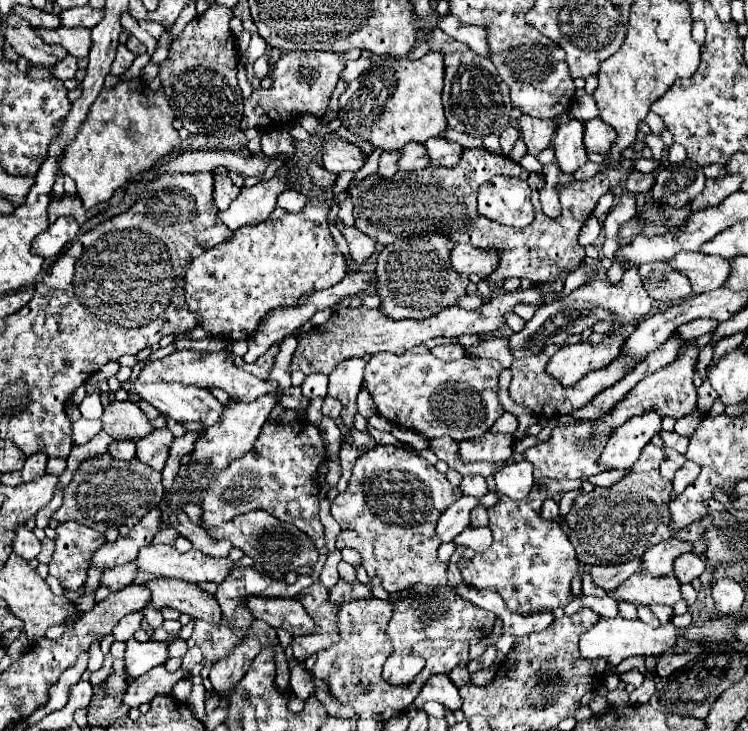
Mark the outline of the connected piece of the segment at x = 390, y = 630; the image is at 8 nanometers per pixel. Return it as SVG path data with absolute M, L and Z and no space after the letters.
M412 585L408 587L408 595L404 599L396 599L392 595L392 619L386 627L386 635L392 641L392 657L389 657L383 668L383 677L392 685L408 685L425 667L424 658L412 651L412 645L422 639L454 639L454 641L470 641L480 639L492 633L492 625L496 617L488 613L482 607L476 607L474 603L468 603L462 599L456 589L450 585L444 587L424 587L424 585Z

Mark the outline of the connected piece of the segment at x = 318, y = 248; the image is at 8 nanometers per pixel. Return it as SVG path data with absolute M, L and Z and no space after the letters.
M314 197L300 213L288 213L282 219L266 219L252 227L240 227L234 231L232 239L226 239L192 259L184 277L184 291L188 309L198 315L198 327L208 335L224 337L226 341L242 341L258 327L264 313L276 307L298 305L306 291L320 291L342 281L346 275L346 261L328 229L328 207L328 201Z

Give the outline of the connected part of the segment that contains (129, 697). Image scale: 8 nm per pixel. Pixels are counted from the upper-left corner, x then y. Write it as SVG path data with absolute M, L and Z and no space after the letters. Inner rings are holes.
M164 665L154 667L152 671L144 673L142 677L136 677L124 695L124 705L126 707L140 707L142 703L150 703L156 695L168 695L174 687L176 681L188 677L190 673L178 669L174 673L166 671Z

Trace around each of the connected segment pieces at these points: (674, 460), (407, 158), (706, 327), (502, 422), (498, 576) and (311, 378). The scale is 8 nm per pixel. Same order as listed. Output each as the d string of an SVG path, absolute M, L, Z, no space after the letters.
M658 435L652 439L652 443L660 445L660 447L662 447L662 451L664 451L664 461L660 463L660 473L662 473L662 477L672 479L672 477L674 477L674 473L684 465L686 457L684 457L684 455L680 455L680 453L676 453L674 449L666 447L666 445L660 441L660 437L658 437Z
M406 143L404 149L400 149L400 157L398 157L400 171L420 171L426 165L428 165L428 155L426 155L424 145Z
M694 319L694 321L690 321L690 323L680 325L680 327L674 331L674 335L680 337L682 341L688 341L688 339L696 339L696 337L700 337L700 335L704 335L704 333L710 333L710 331L714 331L716 327L718 327L718 323L712 321L712 319Z
M504 413L504 415L492 425L492 433L508 433L508 435L512 435L512 433L516 431L516 427L518 427L516 417L514 417L512 413Z
M548 479L548 483L544 483L542 489L532 487L532 491L520 501L514 501L510 497L500 497L500 501L488 509L488 517L490 517L488 527L492 529L492 535L494 535L492 547L484 553L476 553L472 559L458 561L464 583L468 583L476 589L492 589L492 591L500 593L506 607L518 615L530 615L536 611L554 611L558 607L566 607L572 601L570 581L572 581L574 573L578 573L578 559L576 559L574 547L568 541L566 533L562 531L560 523L558 521L544 521L540 517L540 507L548 497L554 497L556 493L564 493L570 489L580 489L580 487L582 487L582 481Z
M310 373L302 383L302 393L308 399L326 397L326 393L328 393L328 377L324 373Z

